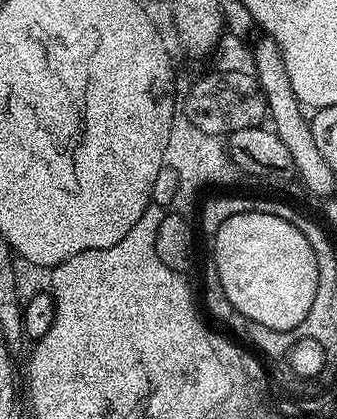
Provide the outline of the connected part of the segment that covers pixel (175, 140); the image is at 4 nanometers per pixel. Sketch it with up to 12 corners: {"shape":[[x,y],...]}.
{"shape":[[185,118],[170,127],[165,165],[178,175],[169,209],[187,218],[197,193],[237,168],[221,137]]}

